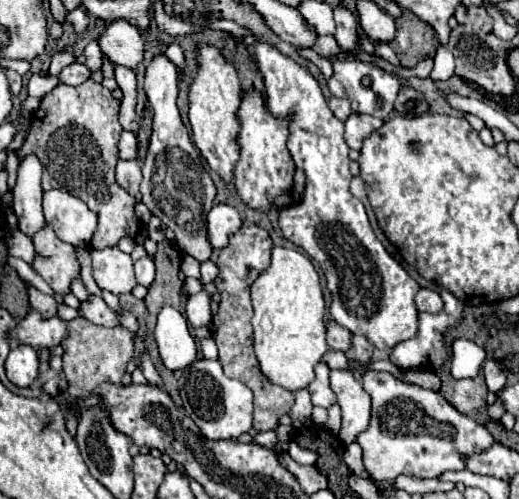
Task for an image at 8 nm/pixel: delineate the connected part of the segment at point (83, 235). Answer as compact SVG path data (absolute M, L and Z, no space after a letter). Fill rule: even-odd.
M52 189L44 193L44 215L60 241L72 243L80 249L90 245L98 217L82 199L60 189Z

